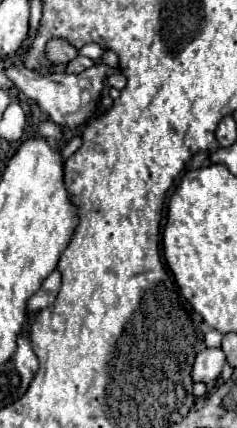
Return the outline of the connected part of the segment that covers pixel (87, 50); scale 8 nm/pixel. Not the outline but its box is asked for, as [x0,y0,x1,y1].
[79,43,104,60]

